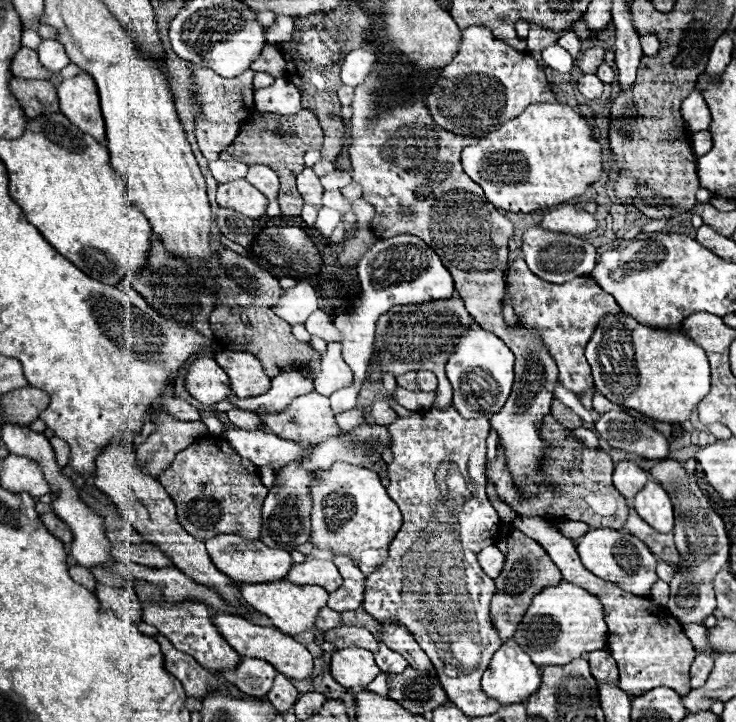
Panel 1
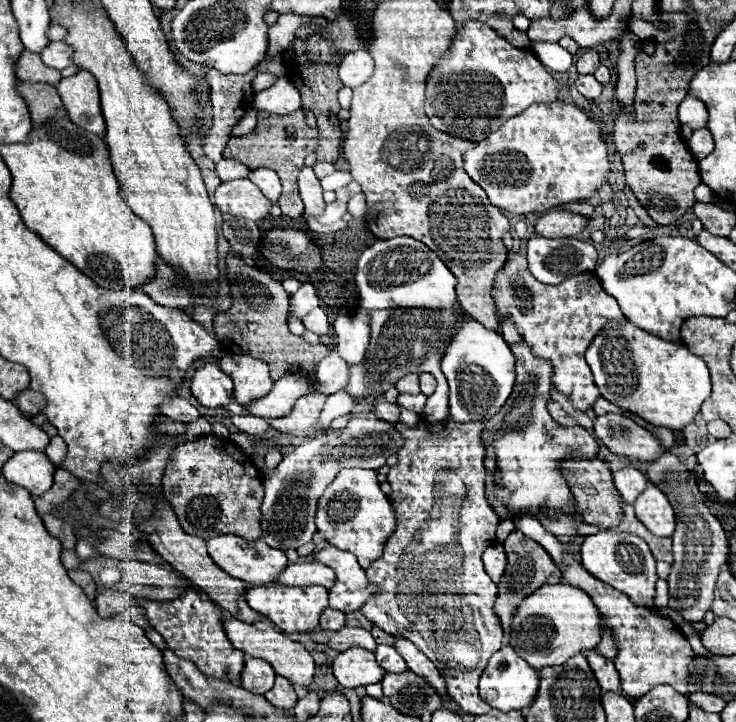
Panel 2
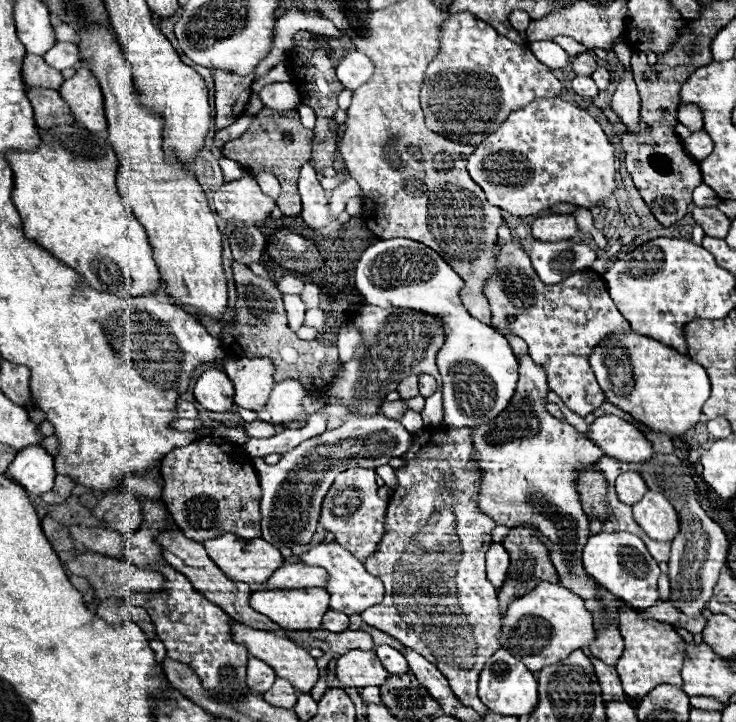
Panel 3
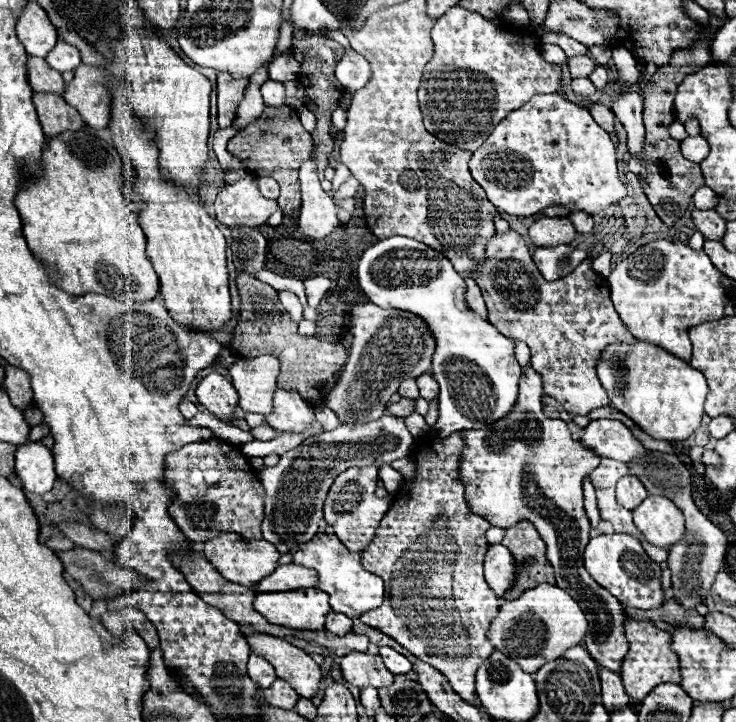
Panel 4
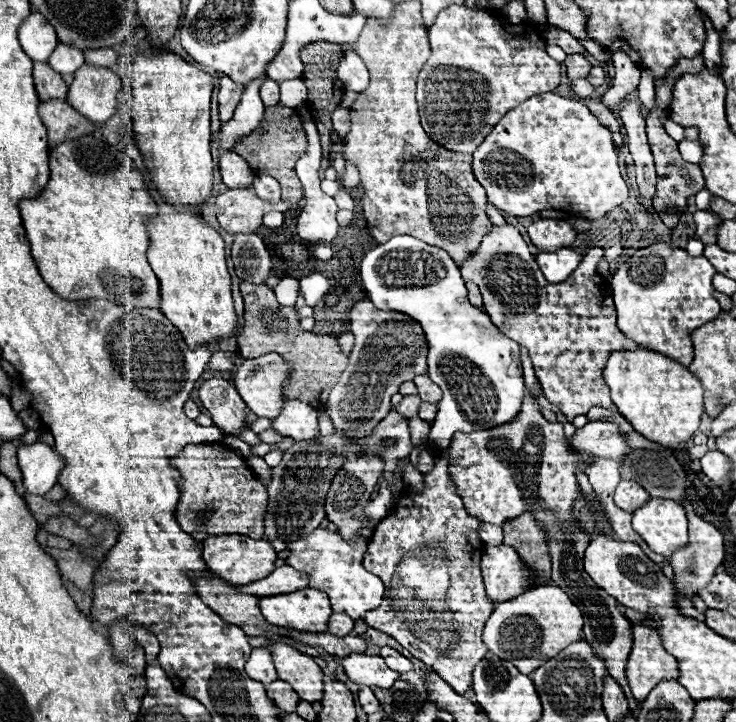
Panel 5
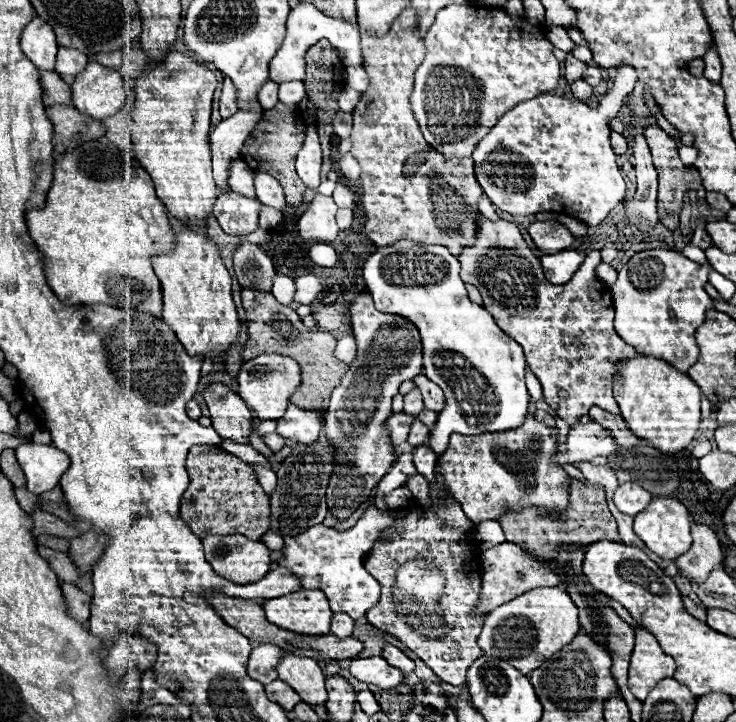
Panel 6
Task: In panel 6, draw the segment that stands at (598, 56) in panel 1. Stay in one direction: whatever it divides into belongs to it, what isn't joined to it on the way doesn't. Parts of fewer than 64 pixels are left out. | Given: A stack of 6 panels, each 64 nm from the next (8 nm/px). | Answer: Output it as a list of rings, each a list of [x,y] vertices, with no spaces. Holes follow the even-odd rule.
[[[568,56],[564,60],[564,78],[566,78],[568,84],[572,84],[574,80],[580,80],[584,76],[584,70],[586,70],[586,64],[584,62],[578,62],[572,56]]]

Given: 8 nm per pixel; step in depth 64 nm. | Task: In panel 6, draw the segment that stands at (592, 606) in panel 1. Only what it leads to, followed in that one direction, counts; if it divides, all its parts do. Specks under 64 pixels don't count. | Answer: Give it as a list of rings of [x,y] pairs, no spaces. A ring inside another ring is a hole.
[[[534,588],[486,614],[478,646],[486,656],[508,660],[522,674],[530,674],[544,660],[556,654],[564,644],[570,644],[580,630],[578,608],[560,588]]]

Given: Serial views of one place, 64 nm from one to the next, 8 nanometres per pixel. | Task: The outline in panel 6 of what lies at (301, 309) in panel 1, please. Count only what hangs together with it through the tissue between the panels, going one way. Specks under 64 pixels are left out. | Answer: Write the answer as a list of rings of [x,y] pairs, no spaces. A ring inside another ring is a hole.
[[[314,274],[298,276],[298,278],[294,278],[294,284],[296,284],[294,302],[298,302],[298,304],[312,304],[316,294],[322,290],[322,284]]]

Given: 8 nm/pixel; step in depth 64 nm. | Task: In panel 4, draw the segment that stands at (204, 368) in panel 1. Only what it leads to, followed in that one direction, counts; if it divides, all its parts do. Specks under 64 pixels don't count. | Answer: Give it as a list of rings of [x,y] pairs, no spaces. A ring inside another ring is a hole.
[[[210,374],[206,376],[198,388],[196,388],[198,402],[212,412],[218,420],[230,424],[236,418],[236,408],[238,408],[238,392],[234,390],[232,382],[228,382],[220,374]]]

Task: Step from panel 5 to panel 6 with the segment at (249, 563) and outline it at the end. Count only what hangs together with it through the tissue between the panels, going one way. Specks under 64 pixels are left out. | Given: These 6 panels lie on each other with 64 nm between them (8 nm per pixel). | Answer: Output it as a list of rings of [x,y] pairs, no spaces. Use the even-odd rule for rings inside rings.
[[[242,534],[206,536],[202,544],[214,572],[234,584],[250,584],[250,580],[260,580],[270,570],[270,550]]]

